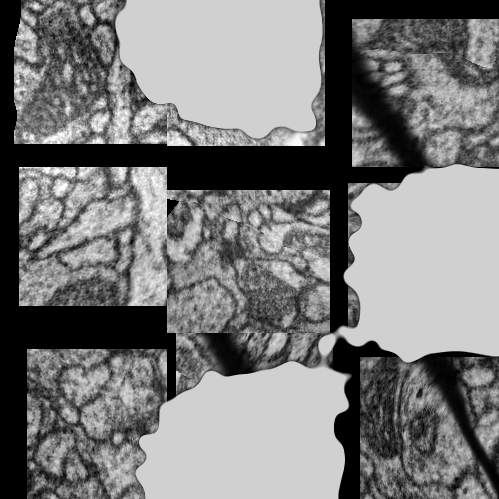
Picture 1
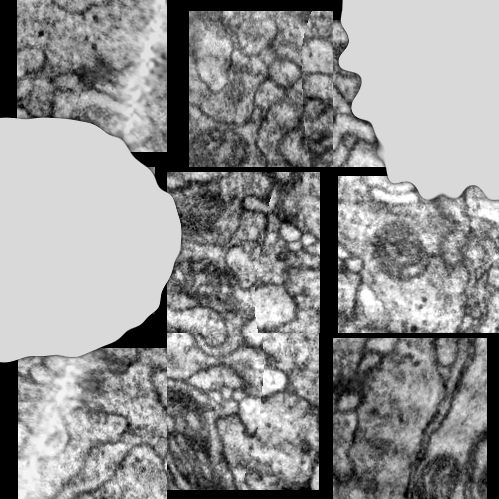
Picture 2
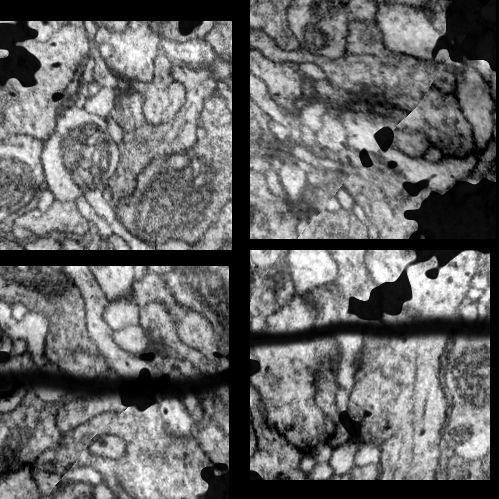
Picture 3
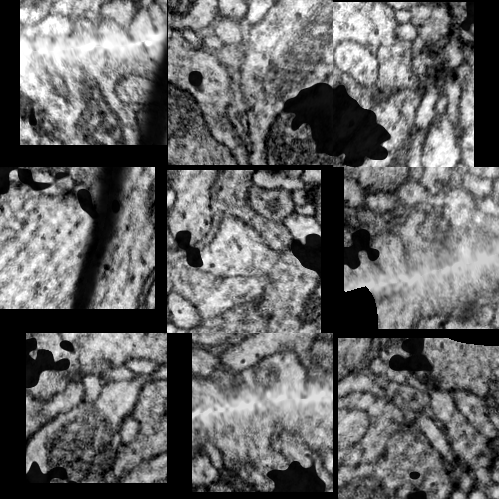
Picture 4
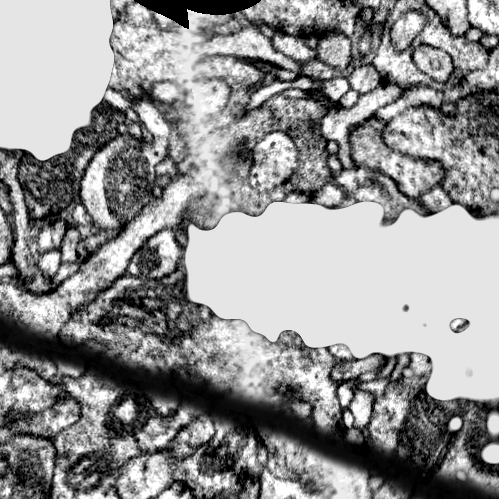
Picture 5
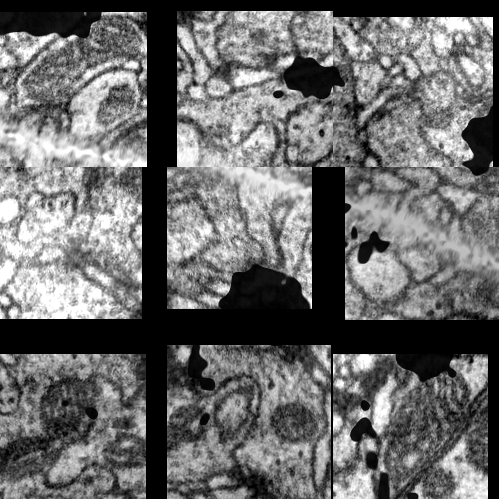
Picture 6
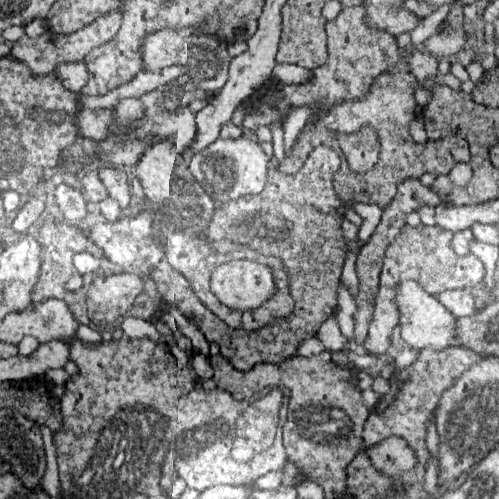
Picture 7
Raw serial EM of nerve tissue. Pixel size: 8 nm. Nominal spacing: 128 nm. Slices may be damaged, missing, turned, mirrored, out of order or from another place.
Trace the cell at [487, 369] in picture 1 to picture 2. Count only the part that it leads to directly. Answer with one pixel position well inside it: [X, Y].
[349, 399]

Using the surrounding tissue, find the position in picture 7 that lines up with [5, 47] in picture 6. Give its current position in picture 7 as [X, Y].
[69, 105]

